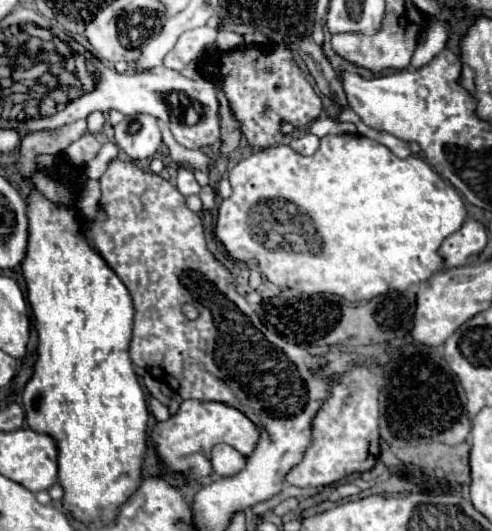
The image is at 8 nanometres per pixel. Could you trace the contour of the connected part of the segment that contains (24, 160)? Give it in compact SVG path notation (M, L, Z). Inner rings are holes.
M86 119L56 129L54 133L30 133L20 143L20 171L24 177L36 171L34 157L40 153L54 153L62 159L62 149L86 133Z

